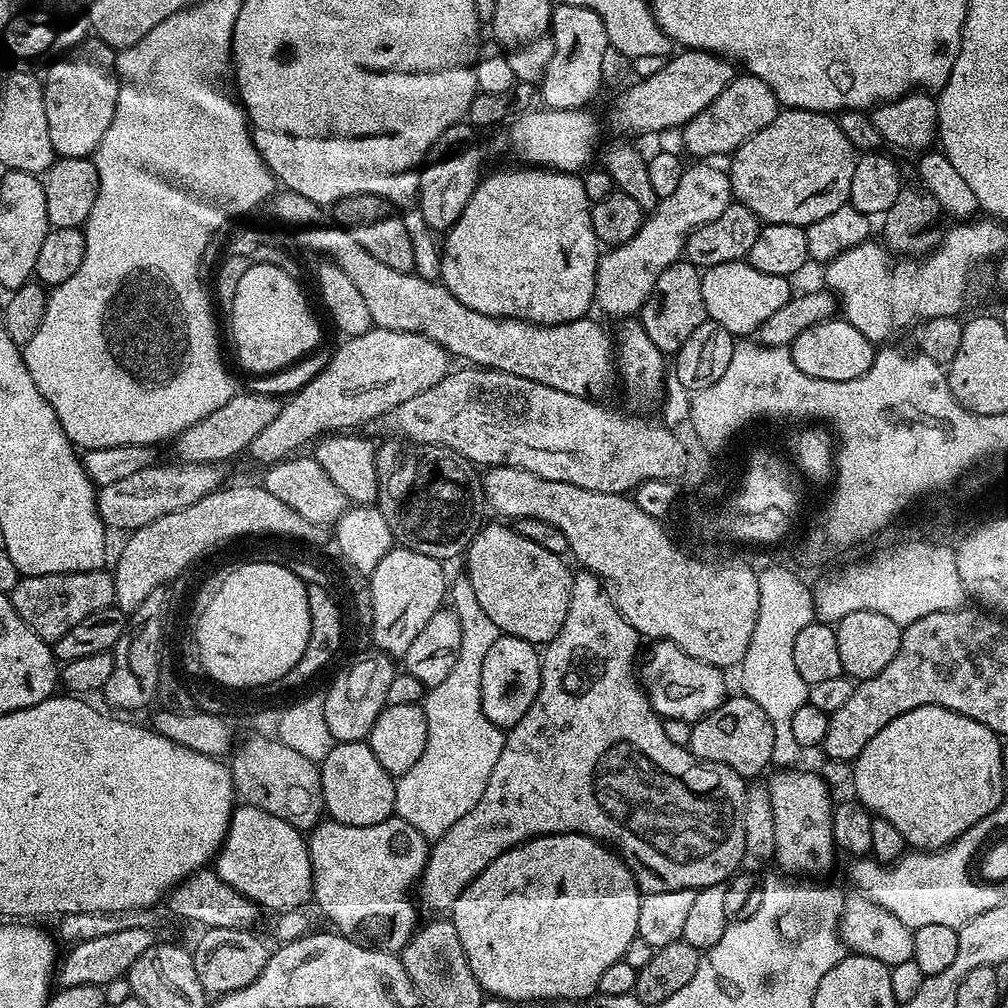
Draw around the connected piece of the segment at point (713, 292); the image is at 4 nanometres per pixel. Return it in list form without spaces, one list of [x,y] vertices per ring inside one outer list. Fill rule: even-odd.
[[[744,260],[722,262],[722,266],[710,266],[703,269],[702,302],[706,302],[708,319],[718,322],[718,326],[726,326],[733,337],[748,338],[759,333],[762,322],[775,314],[781,306],[791,300],[794,289],[791,288],[789,277],[778,274],[762,274],[754,270],[754,266]]]

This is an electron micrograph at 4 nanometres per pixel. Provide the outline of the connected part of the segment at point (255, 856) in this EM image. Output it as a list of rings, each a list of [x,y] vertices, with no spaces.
[[[241,803],[233,807],[224,845],[214,857],[214,870],[226,886],[234,886],[238,894],[250,898],[261,909],[269,908],[272,914],[303,909],[304,903],[312,900],[312,867],[305,833],[290,826],[290,822],[282,822],[282,818],[274,818],[274,814],[266,814],[266,810],[258,810],[258,806]]]

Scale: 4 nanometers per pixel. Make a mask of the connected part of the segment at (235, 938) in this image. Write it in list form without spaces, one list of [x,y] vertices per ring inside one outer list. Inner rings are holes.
[[[210,928],[199,933],[201,936],[197,938],[196,948],[193,947],[191,953],[194,958],[194,974],[198,974],[198,982],[202,982],[205,993],[225,996],[228,992],[242,990],[242,986],[250,986],[250,982],[254,982],[254,978],[266,970],[270,948],[254,933],[255,931],[243,928]]]

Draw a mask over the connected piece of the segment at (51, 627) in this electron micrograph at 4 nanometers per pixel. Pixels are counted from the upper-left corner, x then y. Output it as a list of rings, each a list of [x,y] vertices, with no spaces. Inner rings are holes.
[[[97,570],[94,572],[63,572],[62,574],[38,574],[20,576],[10,593],[14,610],[38,634],[49,642],[62,638],[73,626],[78,626],[82,618],[94,614],[99,608],[115,605],[116,591],[112,581],[112,572]]]

